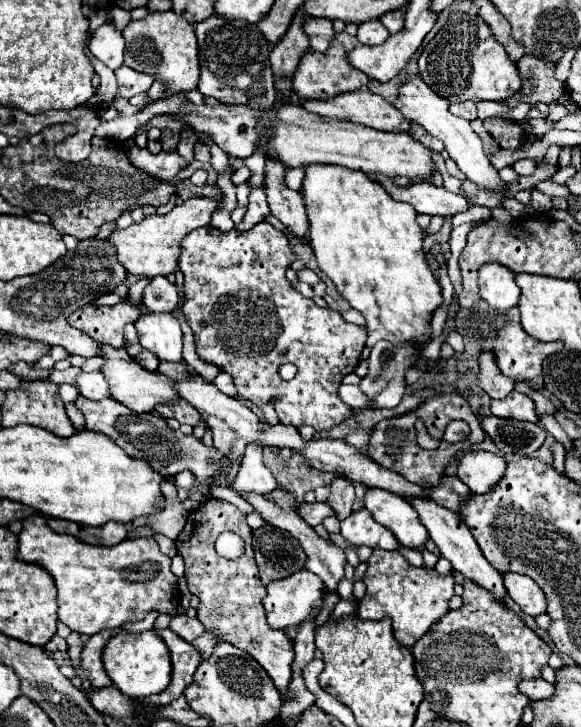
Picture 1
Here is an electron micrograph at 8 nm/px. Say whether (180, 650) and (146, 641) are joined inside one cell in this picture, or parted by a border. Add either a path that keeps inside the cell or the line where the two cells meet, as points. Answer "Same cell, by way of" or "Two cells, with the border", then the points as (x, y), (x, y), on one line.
Two cells, with the border (142, 700), (144, 697), (164, 692), (172, 680), (173, 663), (171, 662), (171, 653), (156, 631)

